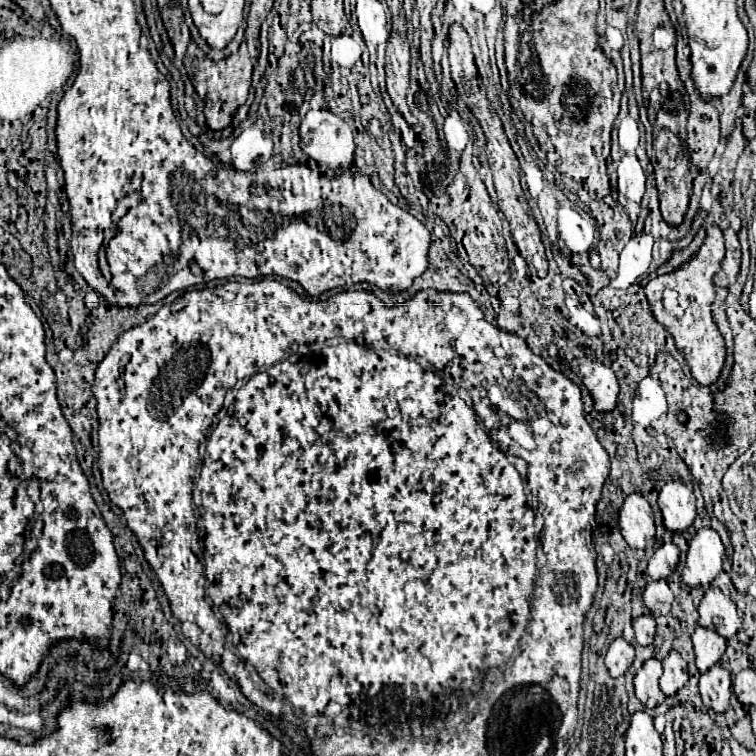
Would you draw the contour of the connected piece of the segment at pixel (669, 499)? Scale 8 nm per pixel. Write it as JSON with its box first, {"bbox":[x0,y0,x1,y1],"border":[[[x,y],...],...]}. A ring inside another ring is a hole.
{"bbox":[658,480,696,532],"border":[[[670,480],[664,484],[658,496],[658,506],[662,510],[664,526],[670,532],[684,532],[696,516],[696,498],[680,480]]]}

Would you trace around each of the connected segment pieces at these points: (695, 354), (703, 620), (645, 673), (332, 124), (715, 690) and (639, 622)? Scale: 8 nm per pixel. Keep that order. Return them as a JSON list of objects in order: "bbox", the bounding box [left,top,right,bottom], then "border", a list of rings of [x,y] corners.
[{"bbox":[644,226,726,386],"border":[[[708,226],[706,238],[702,242],[700,250],[688,262],[678,266],[674,272],[656,276],[644,288],[646,298],[652,306],[650,310],[652,310],[654,318],[670,332],[670,336],[676,342],[676,348],[682,352],[684,360],[688,362],[692,376],[702,386],[716,382],[716,378],[724,366],[724,358],[726,358],[724,338],[722,338],[718,326],[714,324],[712,312],[710,312],[712,302],[714,302],[712,276],[718,272],[722,258],[724,258],[722,230],[718,226]]]},{"bbox":[700,588,742,638],"border":[[[708,588],[700,600],[700,626],[718,630],[724,638],[730,638],[742,626],[742,618],[736,612],[736,604],[718,588]]]},{"bbox":[634,658,664,706],"border":[[[650,658],[642,664],[638,674],[634,676],[634,688],[636,688],[636,698],[646,706],[646,704],[658,704],[664,700],[664,694],[658,686],[658,680],[662,676],[662,662],[656,658]]]},{"bbox":[300,110,356,170],"border":[[[308,110],[300,124],[300,146],[326,170],[350,166],[356,148],[346,120],[330,110]]]},{"bbox":[700,664,730,712],"border":[[[714,664],[700,676],[702,702],[714,712],[724,712],[730,706],[730,672],[720,664]]]},{"bbox":[632,616,656,646],"border":[[[640,616],[640,618],[636,618],[634,622],[632,622],[632,628],[634,628],[634,634],[636,634],[636,642],[640,644],[640,646],[648,646],[648,644],[652,644],[652,640],[654,640],[654,632],[656,632],[656,620],[654,620],[654,616]]]}]

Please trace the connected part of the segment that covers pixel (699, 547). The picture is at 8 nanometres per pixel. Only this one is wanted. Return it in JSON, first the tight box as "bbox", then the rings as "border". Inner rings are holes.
{"bbox":[682,528,724,586],"border":[[[700,528],[688,542],[682,580],[688,586],[708,586],[722,570],[724,546],[716,530]]]}

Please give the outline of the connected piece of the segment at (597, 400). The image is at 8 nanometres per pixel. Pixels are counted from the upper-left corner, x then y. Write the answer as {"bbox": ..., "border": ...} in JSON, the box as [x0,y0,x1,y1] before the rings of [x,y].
{"bbox":[570,358,618,412],"border":[[[574,358],[570,362],[570,368],[588,388],[598,412],[610,412],[616,406],[618,380],[612,368],[588,358]]]}

